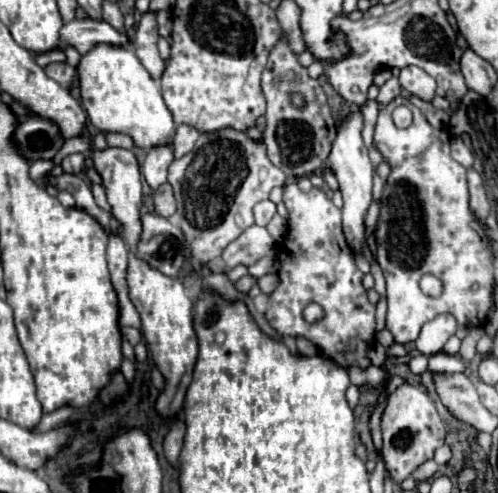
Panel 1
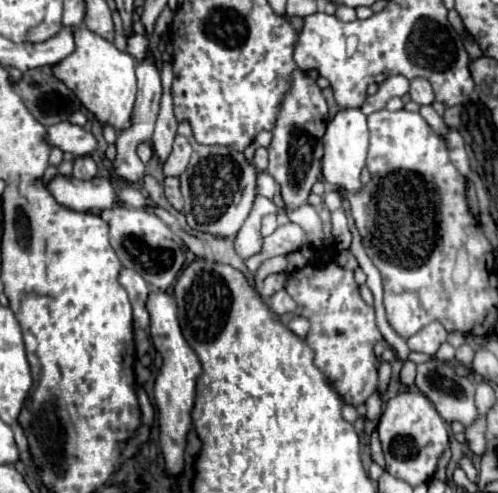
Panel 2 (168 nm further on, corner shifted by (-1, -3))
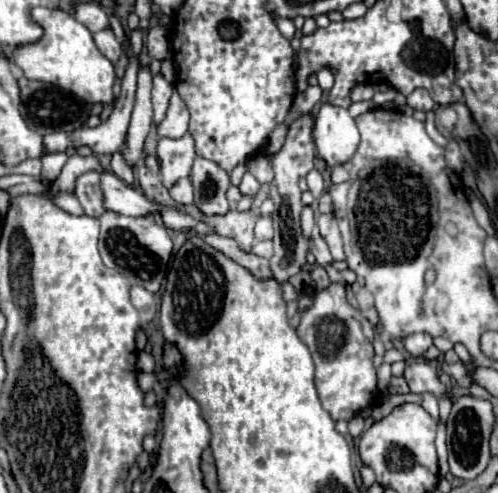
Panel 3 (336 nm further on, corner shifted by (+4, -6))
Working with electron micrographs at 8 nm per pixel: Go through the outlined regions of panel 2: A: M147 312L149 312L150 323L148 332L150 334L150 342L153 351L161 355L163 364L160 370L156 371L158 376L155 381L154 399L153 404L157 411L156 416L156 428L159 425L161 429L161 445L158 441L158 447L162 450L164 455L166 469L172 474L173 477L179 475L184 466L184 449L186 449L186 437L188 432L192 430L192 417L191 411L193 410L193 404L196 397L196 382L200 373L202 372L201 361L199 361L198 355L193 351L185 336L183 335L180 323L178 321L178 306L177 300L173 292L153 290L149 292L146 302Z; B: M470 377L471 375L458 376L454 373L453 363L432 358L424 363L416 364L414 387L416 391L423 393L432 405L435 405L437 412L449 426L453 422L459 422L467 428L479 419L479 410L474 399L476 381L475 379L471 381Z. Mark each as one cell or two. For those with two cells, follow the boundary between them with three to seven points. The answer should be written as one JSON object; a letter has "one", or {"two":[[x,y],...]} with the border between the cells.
{"A":"one","B":"one"}

